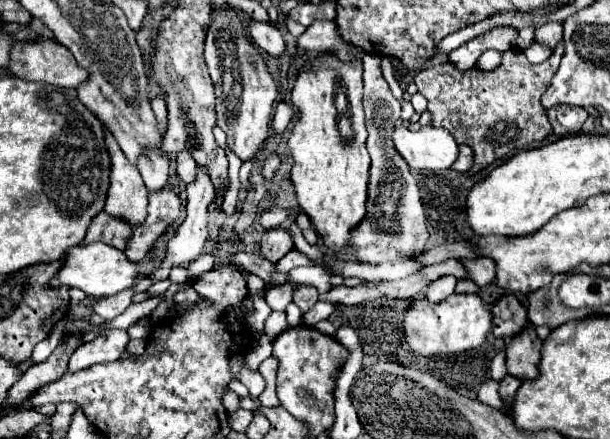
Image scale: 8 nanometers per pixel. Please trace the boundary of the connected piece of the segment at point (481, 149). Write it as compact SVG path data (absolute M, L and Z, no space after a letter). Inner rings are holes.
M564 41L556 45L550 61L540 65L526 61L522 51L508 49L502 53L502 63L488 73L474 67L470 71L458 71L452 65L438 65L418 71L414 83L428 99L428 111L432 115L430 125L450 131L456 141L466 143L474 151L474 165L468 171L470 175L486 169L492 161L496 161L498 153L508 153L506 145L518 143L518 149L528 149L532 143L544 141L552 133L552 125L540 97L548 89L562 55Z

